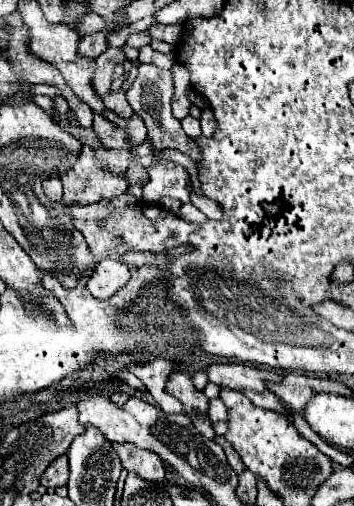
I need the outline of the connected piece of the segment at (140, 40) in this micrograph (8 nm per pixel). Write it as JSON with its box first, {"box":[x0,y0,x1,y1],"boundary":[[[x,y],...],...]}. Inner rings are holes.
{"box":[126,31,151,48],"boundary":[[[142,31],[140,33],[131,34],[128,37],[126,44],[134,48],[139,48],[145,45],[149,45],[150,42],[151,42],[151,37],[148,34],[148,32]]]}

